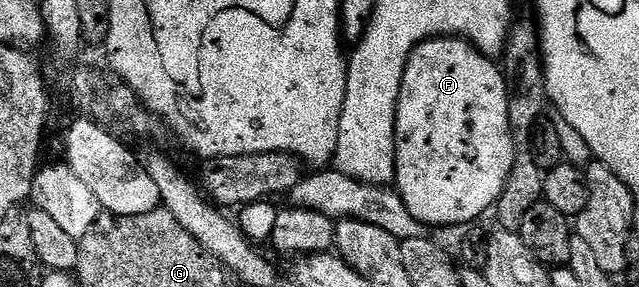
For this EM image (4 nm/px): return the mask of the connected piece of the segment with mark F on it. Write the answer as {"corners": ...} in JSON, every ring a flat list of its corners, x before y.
{"corners":[[430,37,421,45,416,46,416,50,413,51,406,63,400,96,397,97,394,106,394,116,396,118,396,180,394,188,400,194,402,203,406,203,406,211,410,211,410,215,414,215,414,219,418,219,423,225,429,227,435,227,435,225,468,227,479,222,479,217,487,209,489,212,502,195,516,154,516,144,512,141,512,128,508,114,508,85,504,81,501,66,493,58,478,52,466,40,458,37]]}

